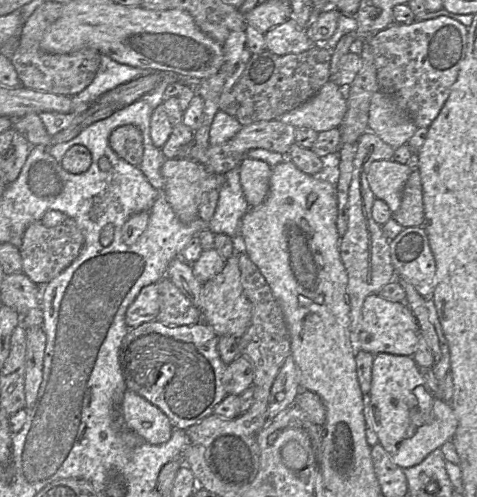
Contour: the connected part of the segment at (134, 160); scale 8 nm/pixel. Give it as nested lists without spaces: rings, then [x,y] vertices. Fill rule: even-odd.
[[[131,124],[117,127],[109,136],[109,144],[119,157],[139,167],[144,147],[143,135],[138,127]]]

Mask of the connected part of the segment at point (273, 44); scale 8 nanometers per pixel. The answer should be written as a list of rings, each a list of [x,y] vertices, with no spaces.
[[[290,18],[264,34],[266,49],[277,55],[301,53],[309,50],[314,41],[307,30],[299,28]]]

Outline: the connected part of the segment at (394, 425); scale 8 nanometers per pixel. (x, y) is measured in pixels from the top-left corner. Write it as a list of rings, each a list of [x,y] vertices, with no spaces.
[[[380,353],[374,355],[369,390],[370,407],[372,409],[374,429],[378,443],[385,449],[390,459],[398,467],[404,469],[422,462],[433,450],[450,441],[457,428],[457,419],[450,403],[438,398],[429,389],[413,356]]]

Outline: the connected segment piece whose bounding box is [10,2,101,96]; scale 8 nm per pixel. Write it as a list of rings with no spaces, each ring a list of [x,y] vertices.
[[[59,2],[42,3],[24,22],[19,33],[18,45],[10,57],[20,86],[56,95],[74,96],[93,81],[101,56],[96,49],[84,48],[69,54],[53,54],[43,51],[40,47],[45,31],[62,15],[63,5]]]

